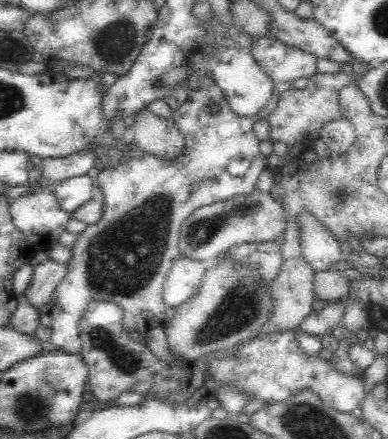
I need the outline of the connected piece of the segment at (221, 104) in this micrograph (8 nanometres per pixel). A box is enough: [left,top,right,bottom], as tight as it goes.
[35,36,317,354]

